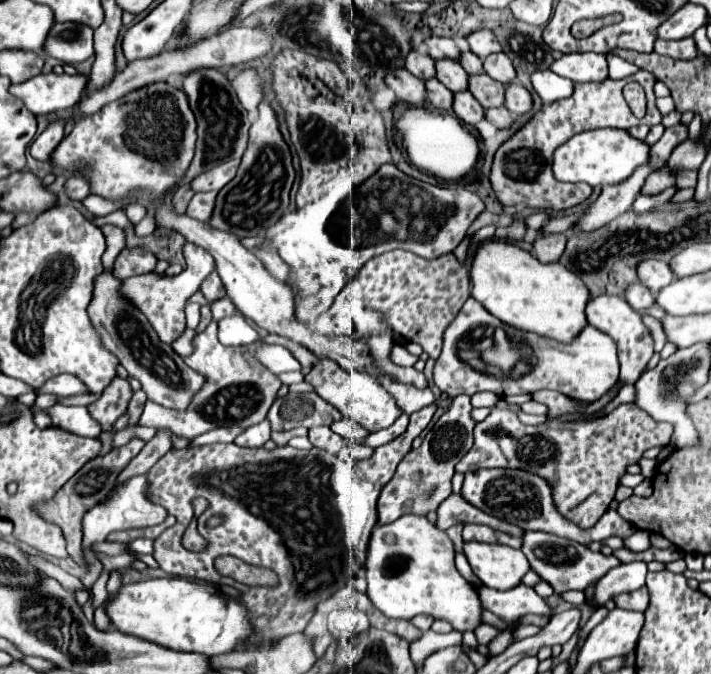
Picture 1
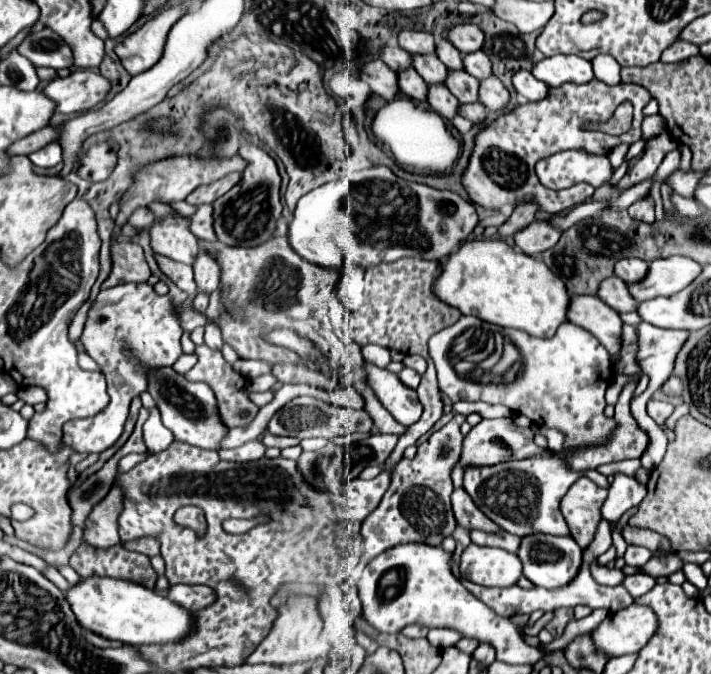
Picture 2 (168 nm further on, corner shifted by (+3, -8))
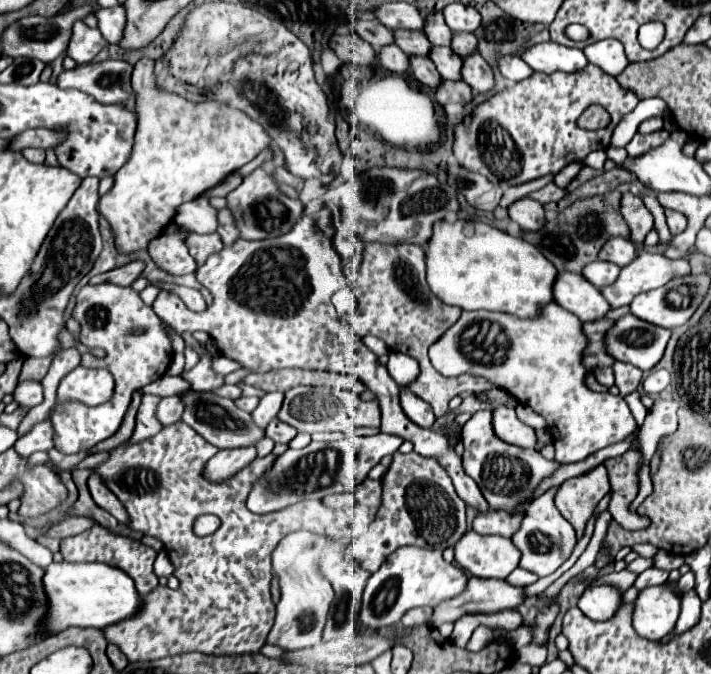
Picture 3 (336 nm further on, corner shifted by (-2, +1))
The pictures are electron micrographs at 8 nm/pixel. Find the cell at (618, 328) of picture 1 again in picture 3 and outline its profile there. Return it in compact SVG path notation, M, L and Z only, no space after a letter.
M561 272L555 280L555 302L577 314L581 322L595 322L611 312L611 306L599 288L587 282L587 278L571 272Z

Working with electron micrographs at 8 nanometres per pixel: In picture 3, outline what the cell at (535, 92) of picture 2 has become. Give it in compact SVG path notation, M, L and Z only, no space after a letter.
M519 56L501 58L499 68L501 68L501 74L511 82L521 82L521 80L525 80L525 78L529 78L533 74L531 66L527 62L523 62Z

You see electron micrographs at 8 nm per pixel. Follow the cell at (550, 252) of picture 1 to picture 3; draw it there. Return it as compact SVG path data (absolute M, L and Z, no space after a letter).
M521 198L509 206L509 218L521 226L525 232L541 230L545 224L545 210L539 202L531 198Z

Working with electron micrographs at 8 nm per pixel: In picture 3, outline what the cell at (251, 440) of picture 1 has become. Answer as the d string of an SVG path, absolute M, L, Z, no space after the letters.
M255 446L247 448L231 448L231 450L219 450L205 466L205 476L213 482L221 482L231 478L235 472L239 472L243 466L247 466L257 456Z

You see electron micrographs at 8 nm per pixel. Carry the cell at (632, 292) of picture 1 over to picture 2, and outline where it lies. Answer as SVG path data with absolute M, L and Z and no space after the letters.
M618 277L604 279L604 281L598 285L596 295L598 295L606 305L610 305L614 311L618 311L618 313L636 311L636 307L638 307L638 303L630 297L626 283L624 283L622 279L618 279Z

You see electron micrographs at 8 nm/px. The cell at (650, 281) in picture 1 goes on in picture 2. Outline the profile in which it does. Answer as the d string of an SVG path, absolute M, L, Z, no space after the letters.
M636 257L620 259L618 265L614 265L614 275L618 275L626 283L640 281L646 275L646 271L648 271L648 265L642 259L636 259Z

